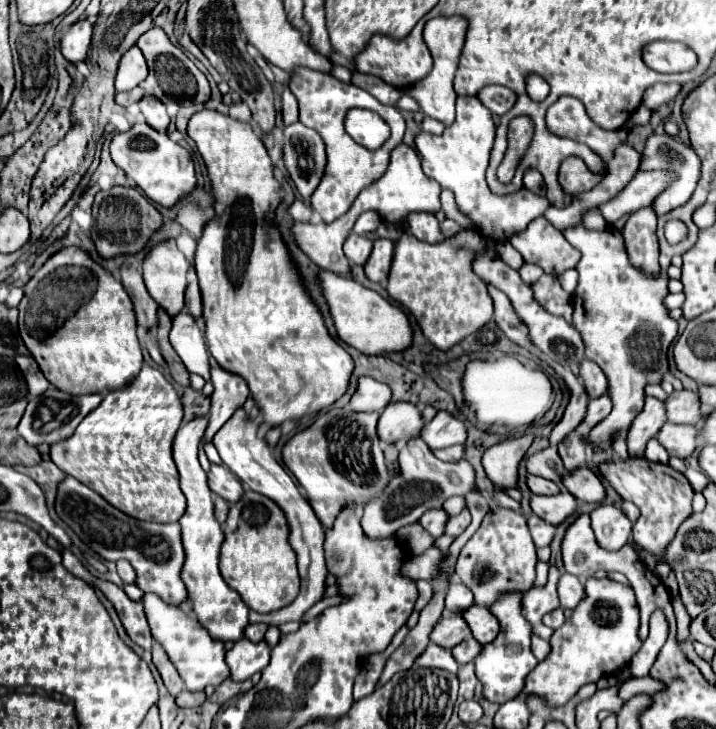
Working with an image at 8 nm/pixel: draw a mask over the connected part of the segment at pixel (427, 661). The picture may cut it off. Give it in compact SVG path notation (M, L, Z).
M430 643L428 649L424 651L424 655L420 655L420 659L416 663L424 665L424 667L438 667L438 669L444 669L444 671L450 671L450 673L458 673L458 663L452 657L452 653L448 649L444 651L436 643Z

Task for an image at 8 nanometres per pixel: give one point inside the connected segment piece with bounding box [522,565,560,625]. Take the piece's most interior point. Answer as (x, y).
(538, 601)

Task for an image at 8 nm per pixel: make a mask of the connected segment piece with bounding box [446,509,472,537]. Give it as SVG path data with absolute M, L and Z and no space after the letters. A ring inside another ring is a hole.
M464 509L460 515L456 515L456 517L450 517L450 521L448 521L448 525L446 525L446 533L448 535L454 535L454 537L458 537L468 525L470 525L470 511L468 509Z

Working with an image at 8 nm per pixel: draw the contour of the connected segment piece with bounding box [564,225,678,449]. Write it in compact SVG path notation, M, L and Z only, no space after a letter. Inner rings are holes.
M584 225L564 231L566 241L580 251L578 287L574 291L572 321L580 329L586 343L586 357L602 367L608 377L608 395L614 403L612 413L590 429L586 445L604 449L612 445L616 435L626 435L628 425L644 407L644 387L658 385L668 373L668 347L678 335L678 321L670 317L664 303L668 295L668 275L646 273L634 267L628 259L622 231L590 231ZM648 323L648 333L638 333L638 327Z

